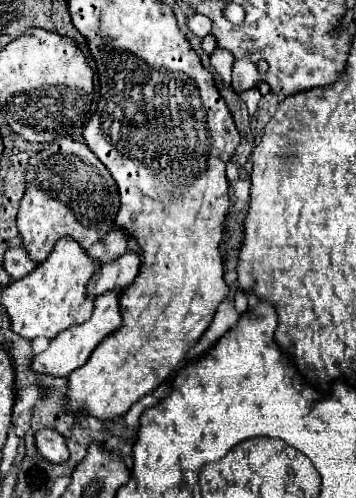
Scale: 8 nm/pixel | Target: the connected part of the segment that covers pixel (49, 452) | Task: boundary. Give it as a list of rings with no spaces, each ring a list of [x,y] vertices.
[[[46,428],[46,430],[36,432],[36,446],[38,446],[40,456],[54,462],[54,464],[62,464],[70,458],[66,438],[54,428]]]

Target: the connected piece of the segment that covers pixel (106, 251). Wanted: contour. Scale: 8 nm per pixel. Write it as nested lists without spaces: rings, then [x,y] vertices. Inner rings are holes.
[[[120,226],[112,228],[112,232],[108,232],[108,236],[104,236],[104,240],[100,240],[98,244],[92,244],[92,248],[88,248],[88,254],[98,260],[98,262],[112,262],[118,256],[122,256],[128,250],[128,232],[124,232]]]

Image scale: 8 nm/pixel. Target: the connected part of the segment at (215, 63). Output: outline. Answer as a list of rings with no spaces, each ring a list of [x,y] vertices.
[[[216,48],[216,50],[210,54],[210,64],[212,64],[212,68],[222,76],[222,82],[224,82],[224,84],[230,84],[230,82],[232,82],[232,78],[230,78],[232,60],[234,60],[234,56],[232,56],[228,50],[222,50],[222,48]]]

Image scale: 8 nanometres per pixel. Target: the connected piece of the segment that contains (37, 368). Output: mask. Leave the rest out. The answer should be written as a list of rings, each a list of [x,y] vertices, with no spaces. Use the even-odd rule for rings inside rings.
[[[106,292],[104,296],[98,296],[94,300],[94,312],[90,316],[88,322],[76,324],[64,332],[60,332],[52,342],[50,348],[44,350],[42,354],[34,356],[32,360],[32,370],[34,372],[42,372],[42,374],[52,374],[52,376],[68,376],[70,372],[74,372],[76,368],[80,368],[82,364],[86,364],[86,360],[90,358],[92,350],[110,334],[114,334],[120,326],[122,326],[122,316],[120,316],[120,294],[122,292]]]

